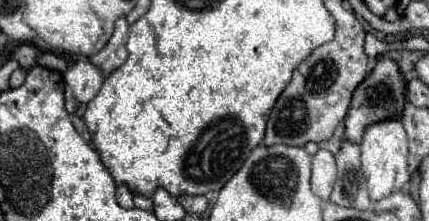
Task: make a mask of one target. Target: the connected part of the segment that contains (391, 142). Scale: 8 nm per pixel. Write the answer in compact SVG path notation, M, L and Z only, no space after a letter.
M399 118L375 122L365 130L363 140L361 140L361 168L367 178L369 196L373 202L389 196L393 190L405 188L405 184L411 178L409 166L407 166L407 154L409 154L407 134L405 134L405 128Z

